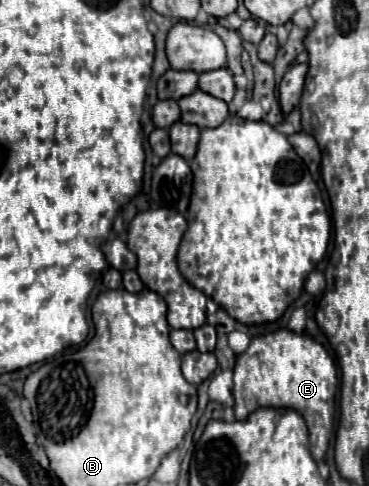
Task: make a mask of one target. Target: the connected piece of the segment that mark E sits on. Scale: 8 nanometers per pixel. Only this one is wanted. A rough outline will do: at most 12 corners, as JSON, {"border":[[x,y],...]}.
{"border":[[289,329],[237,357],[235,417],[259,407],[307,421],[313,459],[333,431],[337,371]]}

